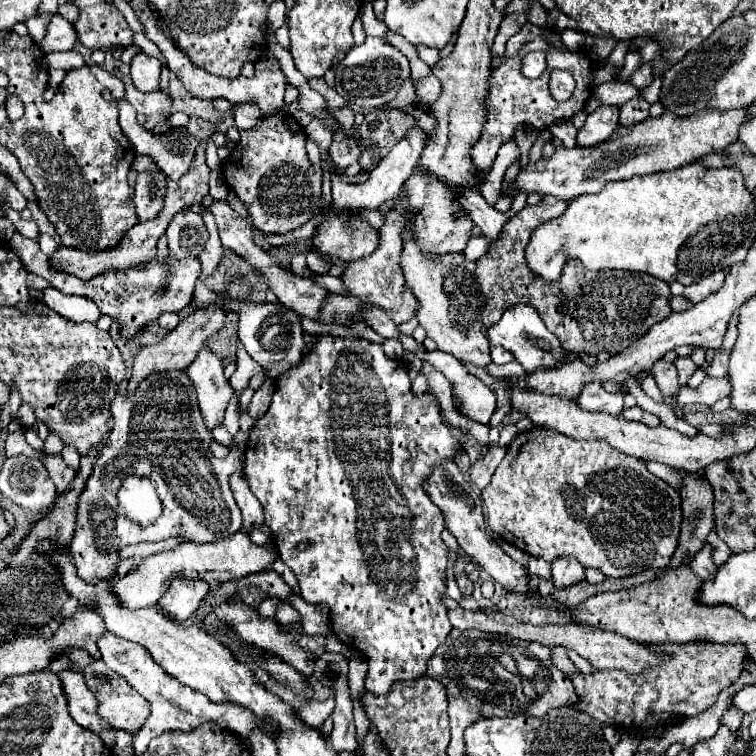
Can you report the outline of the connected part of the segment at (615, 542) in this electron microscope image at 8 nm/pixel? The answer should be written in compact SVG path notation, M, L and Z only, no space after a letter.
M532 427L526 433L520 433L508 447L506 457L502 459L502 463L498 465L490 485L482 491L482 499L484 499L484 513L486 513L486 521L490 525L490 529L500 535L504 541L508 541L510 545L516 545L518 549L522 549L524 553L532 555L532 557L542 557L544 561L552 563L558 557L576 557L582 567L592 567L592 569L600 569L606 577L612 579L624 579L636 573L642 573L646 569L664 569L678 545L678 533L680 533L680 521L682 521L682 509L680 509L680 495L674 487L670 487L666 481L654 477L642 459L636 459L632 455L620 453L618 449L614 449L612 445L608 445L606 441L576 441L570 437L564 437L562 433L556 433L552 429L540 429L540 427Z

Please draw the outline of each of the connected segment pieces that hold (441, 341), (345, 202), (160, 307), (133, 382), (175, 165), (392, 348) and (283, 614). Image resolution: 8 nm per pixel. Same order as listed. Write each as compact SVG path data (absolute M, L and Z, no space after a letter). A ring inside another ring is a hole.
M412 213L406 217L406 229L402 231L402 257L400 265L406 279L406 289L418 299L416 319L426 329L428 337L432 337L440 351L454 355L460 361L472 363L476 367L486 367L490 363L488 339L484 335L484 325L480 321L484 307L484 293L474 275L474 261L468 261L464 253L460 255L444 255L438 261L432 261L428 253L422 253L412 231Z
M414 127L410 129L390 151L384 161L370 173L370 179L366 183L346 183L346 181L340 181L340 175L336 173L336 165L328 155L328 162L330 165L330 179L332 179L332 199L334 199L334 205L338 205L338 209L342 211L362 211L362 209L380 209L380 205L388 199L392 199L397 192L402 188L402 185L414 171L414 165L418 163L422 151L424 151L424 145L426 145L426 139L428 135L420 129L420 127Z
M152 257L146 263L138 263L126 269L110 269L102 275L92 277L90 281L72 279L70 281L70 293L82 295L92 299L102 315L108 315L120 323L120 335L126 343L134 339L136 333L144 331L150 323L154 323L162 313L172 311L178 313L192 301L194 283L200 277L200 261L198 259L168 259L166 263L160 263L156 257ZM170 271L170 277L168 277ZM168 281L170 287L166 291L160 291L160 285Z
M206 307L200 311L194 311L188 319L180 321L180 325L170 331L162 341L154 343L154 345L146 345L142 347L136 355L134 355L134 367L132 367L132 377L128 379L128 389L124 393L124 397L132 397L134 391L138 389L138 385L148 379L154 373L168 373L168 371L182 371L188 367L188 361L192 361L192 357L196 357L196 353L208 343L208 339L214 337L214 333L222 327L224 323L224 309L218 307Z
M120 99L120 127L124 131L124 135L130 139L130 143L134 145L136 153L144 153L144 155L150 155L156 165L172 179L172 181L178 181L190 167L192 167L192 161L194 161L194 155L196 155L196 149L198 149L198 139L192 137L188 133L186 127L178 127L178 129L172 129L170 133L162 135L162 137L154 137L152 133L148 133L138 121L136 121L136 111L130 103L126 103L126 99Z
M386 339L386 341L382 343L382 347L384 347L384 353L386 353L390 359L402 359L404 349L402 349L402 343L400 343L398 339Z
M280 605L278 607L278 613L276 613L276 621L280 623L280 625L284 625L284 621L296 621L296 617L300 617L298 615L298 611L292 607L292 605Z

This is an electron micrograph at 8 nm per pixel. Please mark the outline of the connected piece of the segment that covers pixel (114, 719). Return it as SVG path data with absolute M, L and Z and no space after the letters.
M94 667L94 669L88 669L84 673L84 678L86 685L96 695L96 699L98 699L98 713L114 729L122 729L122 731L126 731L130 735L136 735L142 729L144 721L150 715L150 705L148 705L148 701L140 693L136 693L130 685L124 683L124 677L120 677L118 673L112 673L110 669L108 669L108 675L106 675L102 669Z

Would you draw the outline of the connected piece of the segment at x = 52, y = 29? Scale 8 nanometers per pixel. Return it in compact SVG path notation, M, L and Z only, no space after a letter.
M58 13L50 19L46 27L46 35L36 41L42 53L52 53L52 51L68 51L76 43L76 31L70 21L60 17Z

